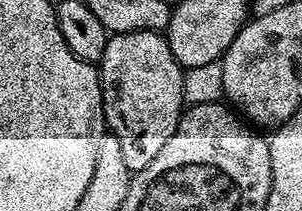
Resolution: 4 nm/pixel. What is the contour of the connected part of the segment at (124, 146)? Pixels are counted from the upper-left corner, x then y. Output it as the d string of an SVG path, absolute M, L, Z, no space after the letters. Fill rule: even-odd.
M131 31L130 33L112 34L103 47L103 59L99 63L101 75L101 94L103 95L103 111L108 132L119 139L119 148L123 151L123 159L127 162L130 174L143 171L163 151L167 139L177 133L179 119L187 102L183 95L183 68L176 61L168 46L168 39L164 32L152 33L143 31Z

